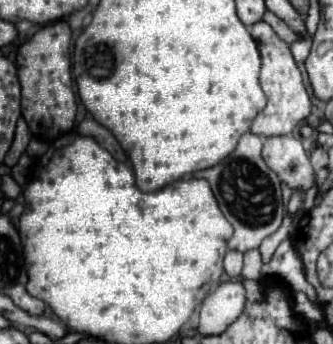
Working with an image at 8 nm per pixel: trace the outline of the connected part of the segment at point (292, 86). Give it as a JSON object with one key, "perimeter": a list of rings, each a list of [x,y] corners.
{"perimeter":[[[257,22],[251,26],[251,36],[255,38],[259,52],[261,52],[261,88],[267,96],[267,106],[257,114],[251,124],[251,132],[257,136],[279,136],[279,134],[293,134],[311,114],[311,96],[303,82],[301,70],[291,56],[289,46],[273,32],[267,22]]]}

